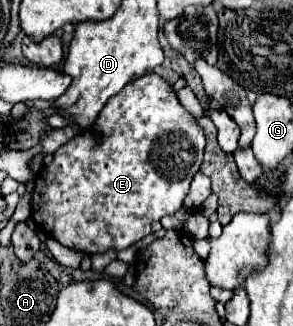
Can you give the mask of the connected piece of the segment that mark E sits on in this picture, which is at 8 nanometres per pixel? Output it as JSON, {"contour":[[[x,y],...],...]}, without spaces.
{"contour":[[[155,72],[145,74],[145,76],[137,78],[135,82],[131,82],[127,88],[123,88],[123,92],[119,92],[119,96],[113,96],[107,102],[107,106],[99,112],[93,128],[85,130],[83,134],[79,134],[73,140],[69,140],[67,144],[63,144],[55,152],[53,162],[37,172],[35,188],[33,188],[33,200],[31,200],[31,218],[35,220],[39,230],[43,230],[47,236],[55,238],[57,242],[61,242],[67,248],[73,248],[73,250],[79,250],[79,252],[87,252],[87,254],[105,252],[109,248],[125,250],[125,248],[133,246],[135,242],[139,242],[141,238],[149,236],[153,222],[159,222],[167,214],[175,214],[183,206],[183,200],[185,200],[185,196],[189,192],[189,184],[191,184],[193,176],[199,172],[199,168],[201,168],[203,148],[205,148],[205,136],[203,136],[203,132],[199,132],[199,126],[193,122],[193,116],[179,104],[177,94],[173,92],[173,86],[169,82],[165,82],[161,76],[157,76]]]}

